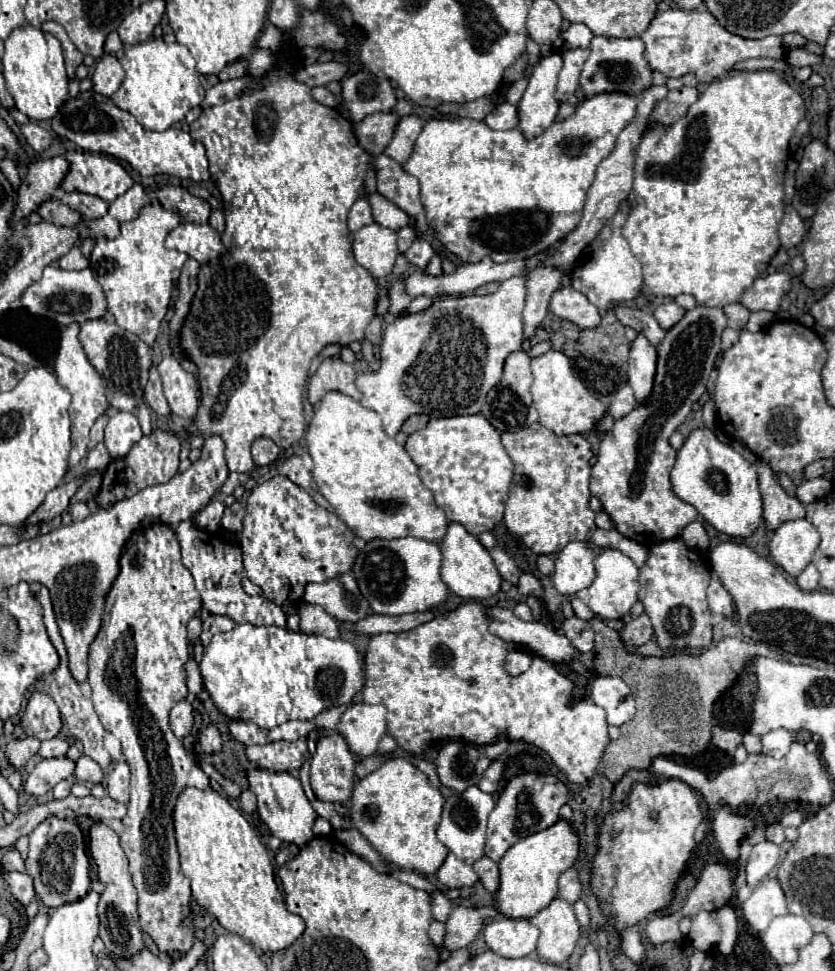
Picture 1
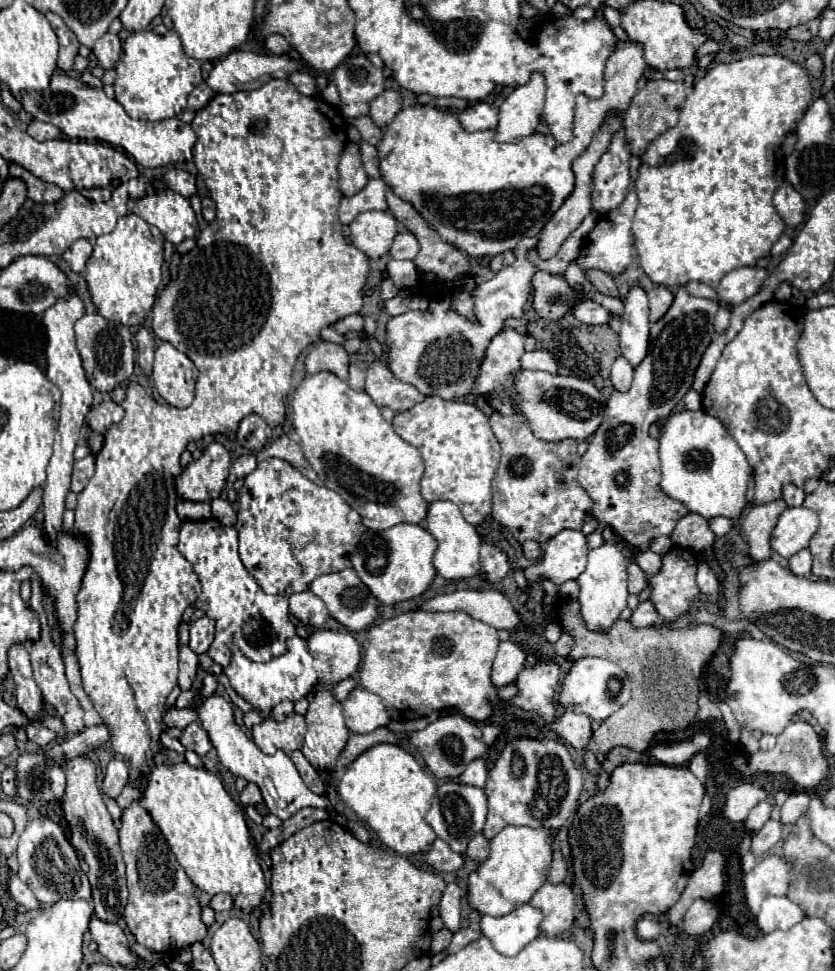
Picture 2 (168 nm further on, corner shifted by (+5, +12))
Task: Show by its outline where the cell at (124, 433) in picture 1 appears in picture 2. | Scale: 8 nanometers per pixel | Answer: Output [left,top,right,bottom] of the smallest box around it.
[87,399,123,433]

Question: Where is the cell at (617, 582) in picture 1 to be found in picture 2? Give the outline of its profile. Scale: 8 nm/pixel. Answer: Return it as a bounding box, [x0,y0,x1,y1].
[577,543,627,631]

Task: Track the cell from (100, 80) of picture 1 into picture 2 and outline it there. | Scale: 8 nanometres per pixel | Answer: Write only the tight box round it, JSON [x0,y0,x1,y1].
[93,33,121,71]

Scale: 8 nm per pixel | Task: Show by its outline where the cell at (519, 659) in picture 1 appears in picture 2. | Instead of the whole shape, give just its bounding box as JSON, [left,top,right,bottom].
[491,641,525,687]

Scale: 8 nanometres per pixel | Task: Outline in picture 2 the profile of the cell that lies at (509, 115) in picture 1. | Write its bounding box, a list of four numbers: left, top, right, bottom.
[457,103,497,131]

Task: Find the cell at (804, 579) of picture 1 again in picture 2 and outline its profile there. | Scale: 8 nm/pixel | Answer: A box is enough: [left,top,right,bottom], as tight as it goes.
[789,549,811,577]

